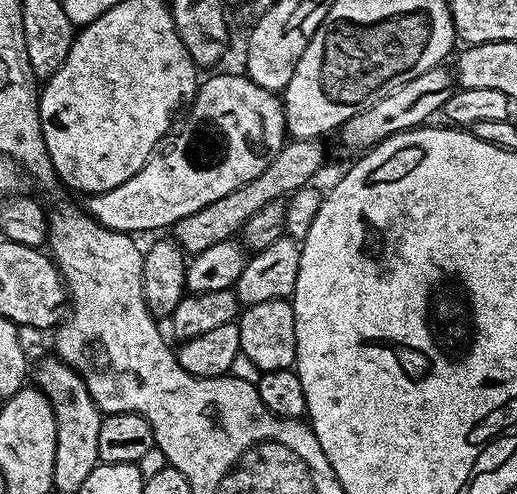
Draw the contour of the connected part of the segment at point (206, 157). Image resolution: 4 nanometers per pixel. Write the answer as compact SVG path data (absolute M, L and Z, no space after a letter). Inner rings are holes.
M239 75L212 76L205 84L203 81L187 109L188 121L180 129L177 127L171 134L165 135L134 178L124 180L122 186L89 195L86 203L88 215L93 216L103 228L115 232L137 234L152 232L155 228L171 229L182 218L202 210L202 206L210 206L210 202L218 202L218 198L226 198L226 194L258 178L258 174L270 166L286 143L284 105L277 93L254 83L247 75Z

